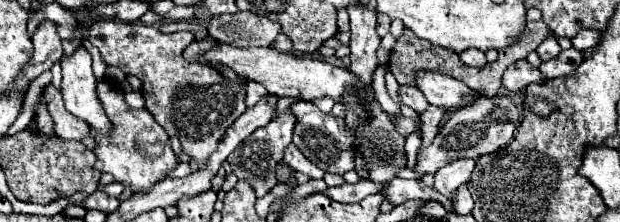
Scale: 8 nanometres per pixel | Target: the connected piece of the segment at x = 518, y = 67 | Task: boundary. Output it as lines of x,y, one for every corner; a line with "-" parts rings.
526,59
517,61
515,65
511,65
505,75
503,75
503,87
507,91
513,91
513,93
523,93
527,85
531,83
545,83
547,79
541,75
539,69
535,69
531,63
527,63

